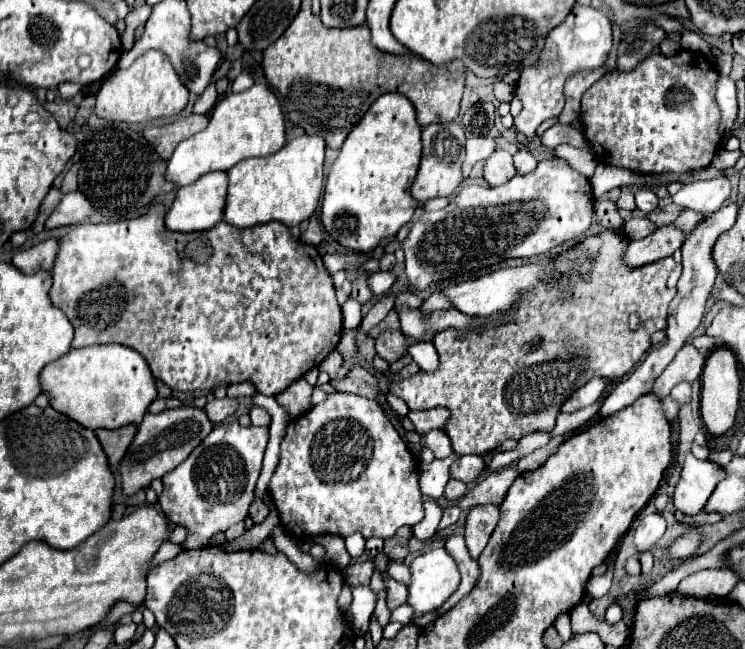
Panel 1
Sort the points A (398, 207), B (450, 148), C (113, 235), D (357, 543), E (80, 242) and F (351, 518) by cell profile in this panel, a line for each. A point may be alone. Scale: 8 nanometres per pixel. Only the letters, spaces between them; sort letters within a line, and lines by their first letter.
A
B
C E
D
F

